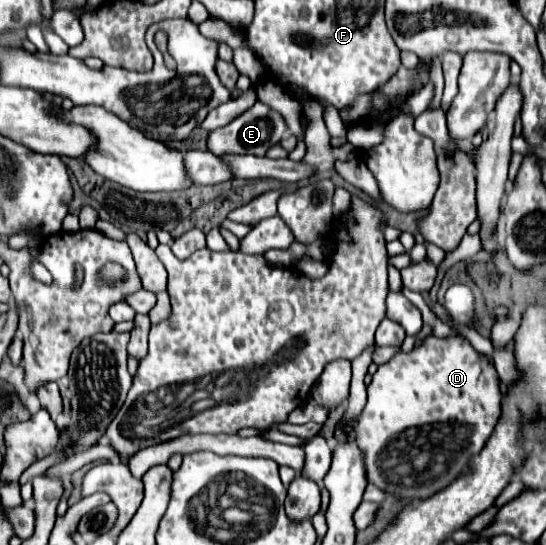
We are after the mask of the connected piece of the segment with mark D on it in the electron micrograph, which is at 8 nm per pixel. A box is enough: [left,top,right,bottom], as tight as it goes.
[355,335,503,499]

